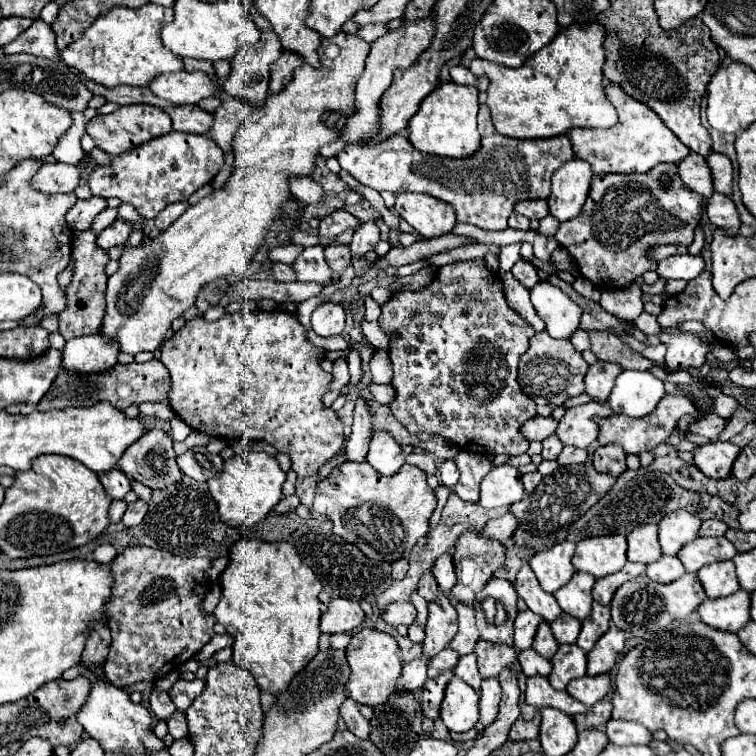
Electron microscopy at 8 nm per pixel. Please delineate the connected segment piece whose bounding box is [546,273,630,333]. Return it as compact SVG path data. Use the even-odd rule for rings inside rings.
M552 273L552 275L548 275L546 279L548 279L552 285L560 287L560 289L582 309L580 329L584 329L584 331L592 331L592 329L594 329L594 331L610 331L610 333L628 333L628 331L630 331L630 327L628 327L624 321L620 321L620 319L616 319L614 315L606 313L598 303L594 303L594 301L582 297L580 293L576 293L574 287L572 287L570 283L562 281L558 275Z

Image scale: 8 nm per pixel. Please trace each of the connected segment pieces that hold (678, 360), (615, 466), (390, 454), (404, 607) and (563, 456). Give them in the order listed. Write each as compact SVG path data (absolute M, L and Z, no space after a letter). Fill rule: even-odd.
M662 333L660 341L668 345L668 353L664 363L658 367L666 367L670 373L680 369L698 369L704 365L708 355L708 345L694 335L668 335Z
M604 445L594 451L594 467L600 473L608 473L612 477L618 477L622 471L626 471L626 455L620 445Z
M378 431L372 435L366 461L382 475L394 475L404 465L404 453L386 431Z
M394 601L386 607L382 619L388 625L412 625L416 619L416 609L410 601Z
M564 447L556 461L558 461L558 465L582 465L586 461L586 449Z

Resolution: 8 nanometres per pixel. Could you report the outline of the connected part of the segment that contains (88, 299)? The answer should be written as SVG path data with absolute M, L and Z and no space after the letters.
M76 231L72 243L72 259L76 263L76 271L70 287L66 289L66 309L60 313L60 333L68 341L72 337L96 335L100 331L100 323L104 317L104 289L106 289L106 273L104 267L110 261L108 253L96 247L96 235L92 231Z

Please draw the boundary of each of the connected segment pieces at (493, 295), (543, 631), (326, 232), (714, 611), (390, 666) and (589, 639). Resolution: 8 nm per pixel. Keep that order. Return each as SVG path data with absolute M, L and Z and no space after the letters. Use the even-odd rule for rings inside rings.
M468 259L468 261L456 261L452 265L444 265L442 267L442 293L438 293L438 285L432 283L420 291L398 291L390 297L390 301L386 301L382 305L382 315L378 319L378 325L384 329L384 333L390 337L390 345L388 345L388 355L392 361L392 369L394 369L394 377L392 377L392 387L396 389L396 399L390 403L392 415L410 431L410 433L434 433L440 435L444 439L448 439L450 443L454 443L456 447L464 449L464 451L472 451L478 455L522 455L528 449L528 439L524 439L524 435L520 433L520 427L536 415L536 403L522 393L516 375L518 375L518 359L526 353L528 349L528 339L534 335L534 329L506 303L504 299L504 291L502 291L502 281L500 281L500 291L498 291L498 275L488 271L482 259Z
M546 621L540 623L538 627L538 633L534 637L534 643L532 643L532 649L536 649L544 659L552 659L552 655L556 653L558 649L558 643L550 631L550 625Z
M340 209L340 211L336 211L336 213L320 219L318 235L320 235L322 241L334 241L340 233L344 233L348 229L356 231L360 225L362 225L362 221L358 217L354 217L352 213Z
M740 589L734 595L718 597L718 599L704 599L696 613L700 619L720 631L736 633L738 627L744 627L748 619L748 591Z
M362 627L352 635L346 647L346 659L350 665L350 679L346 683L346 691L356 703L376 707L394 693L396 683L402 675L402 661L398 651L398 643L392 635L376 631L372 627Z
M594 603L592 613L582 621L578 645L588 653L594 647L594 643L608 631L608 627L610 627L610 607Z

